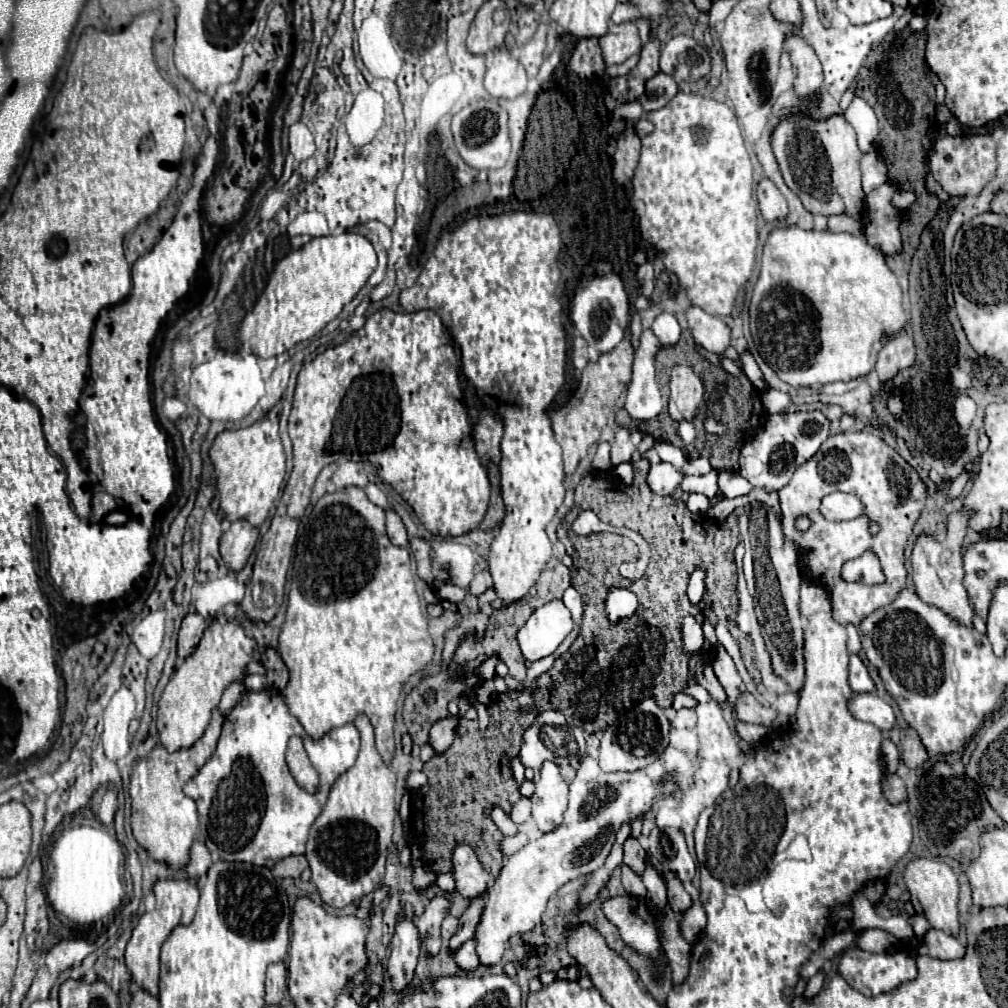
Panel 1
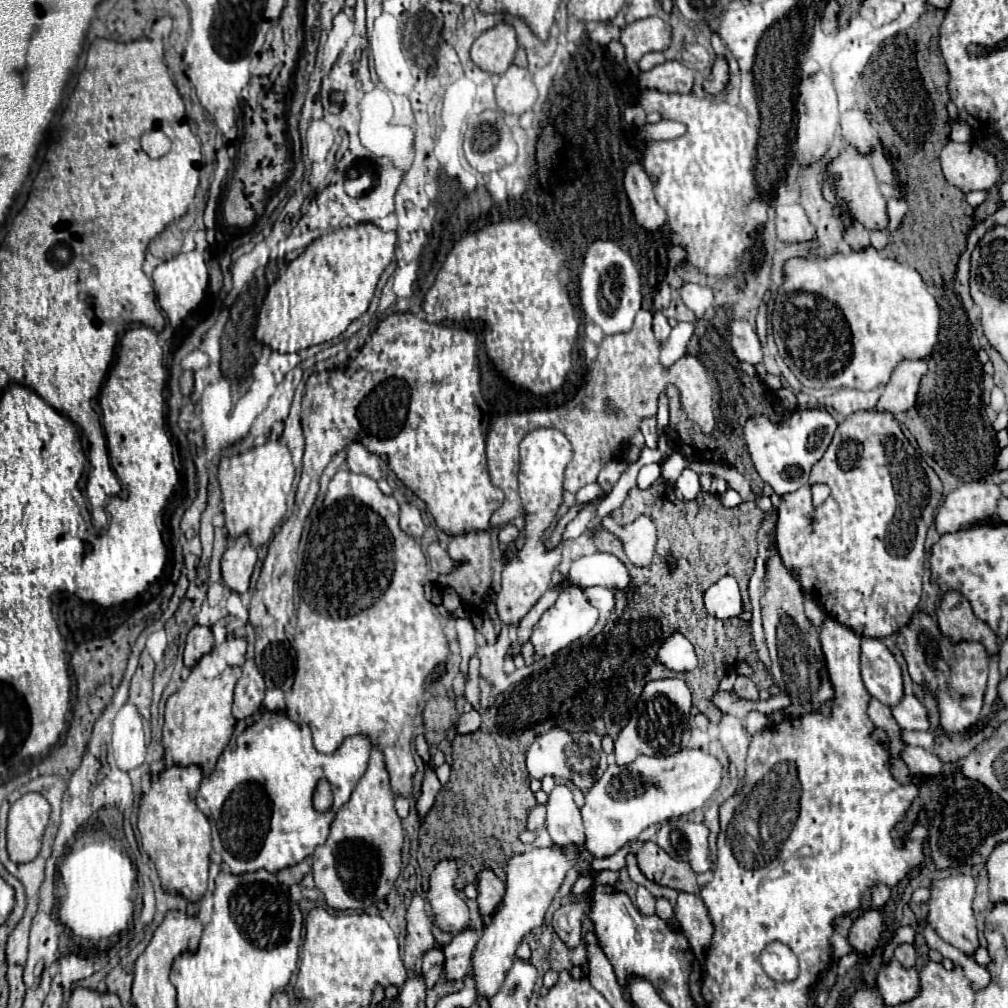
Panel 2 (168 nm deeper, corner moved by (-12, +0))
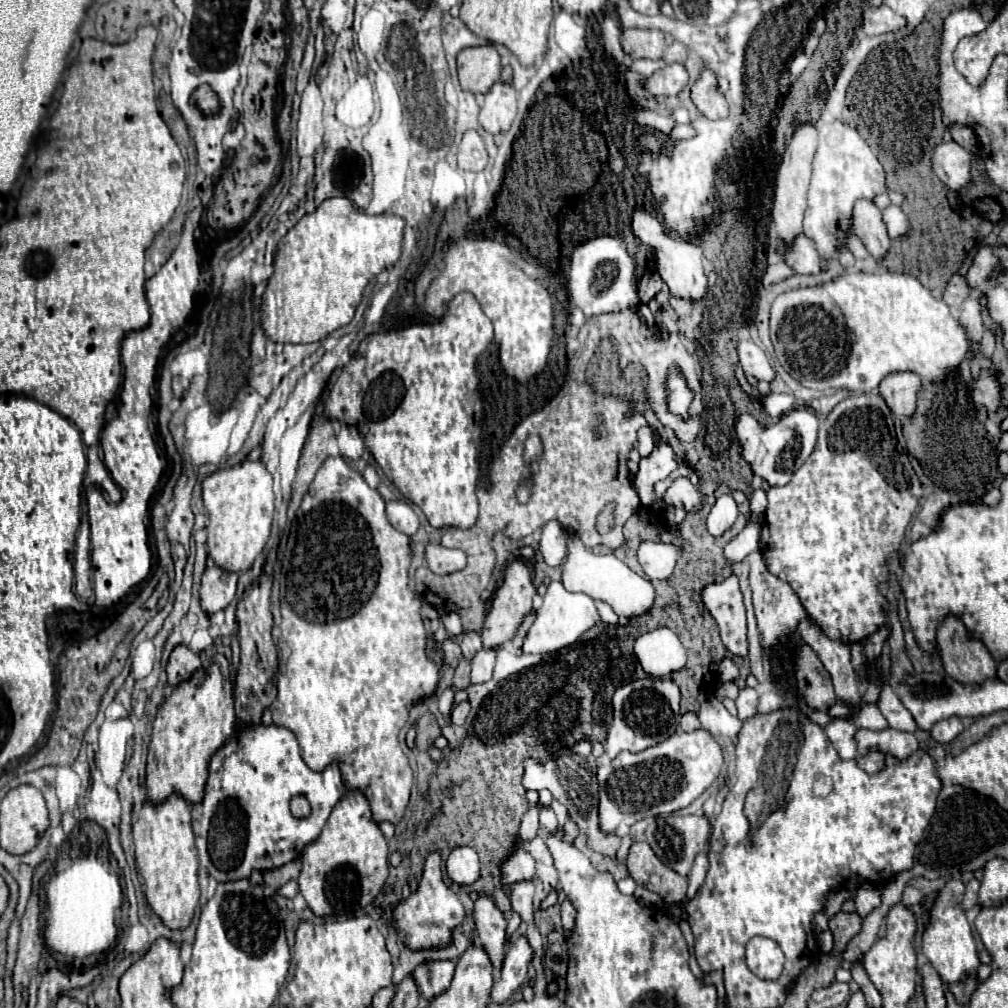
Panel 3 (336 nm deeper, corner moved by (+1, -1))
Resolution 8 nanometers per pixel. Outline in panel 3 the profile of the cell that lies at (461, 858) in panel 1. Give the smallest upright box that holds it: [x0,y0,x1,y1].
[473,896,507,972]

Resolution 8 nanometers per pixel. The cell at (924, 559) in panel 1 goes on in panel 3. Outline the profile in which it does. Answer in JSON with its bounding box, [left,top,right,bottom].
[937,616,997,682]

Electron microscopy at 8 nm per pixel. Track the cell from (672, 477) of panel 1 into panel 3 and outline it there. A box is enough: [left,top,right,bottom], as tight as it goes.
[663,478,703,512]

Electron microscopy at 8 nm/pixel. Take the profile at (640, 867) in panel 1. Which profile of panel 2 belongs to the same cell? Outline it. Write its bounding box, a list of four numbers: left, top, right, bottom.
[636,841,700,893]

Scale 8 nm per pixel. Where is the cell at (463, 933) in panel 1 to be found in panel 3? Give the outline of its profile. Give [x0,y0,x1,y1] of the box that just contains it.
[413,960,455,1000]

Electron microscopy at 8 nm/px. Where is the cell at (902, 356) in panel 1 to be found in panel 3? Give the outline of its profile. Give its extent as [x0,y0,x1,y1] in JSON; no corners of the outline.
[879,372,921,416]

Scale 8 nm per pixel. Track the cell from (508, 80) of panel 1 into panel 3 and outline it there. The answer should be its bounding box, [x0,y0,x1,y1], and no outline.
[479,82,517,134]

